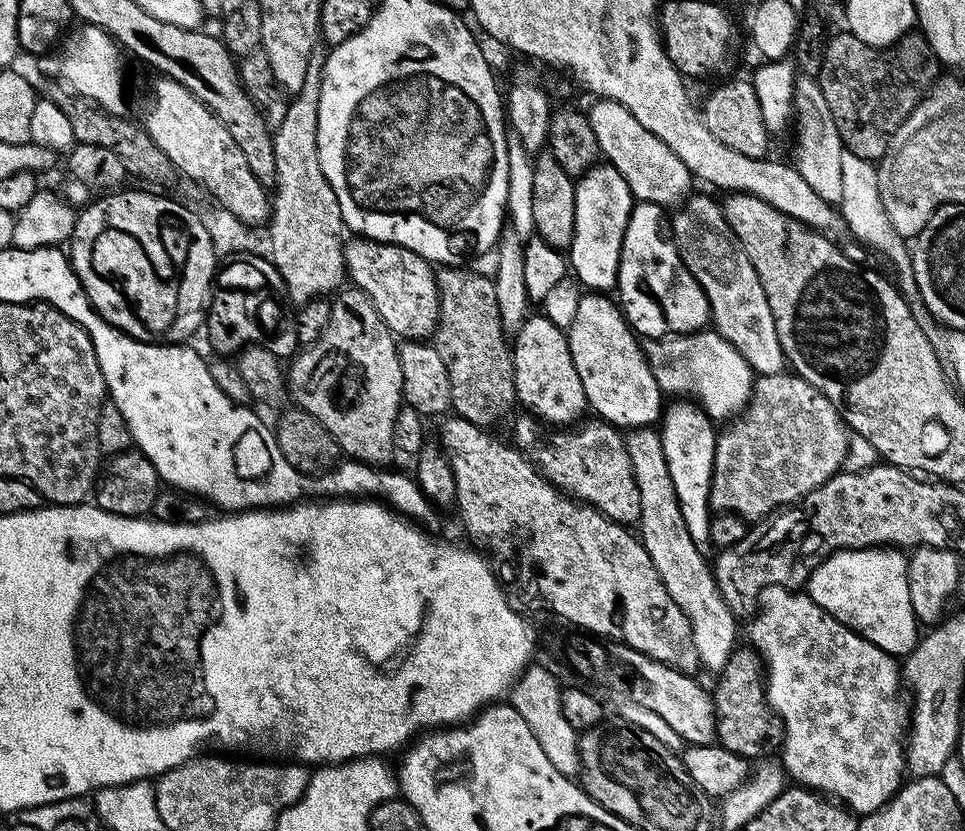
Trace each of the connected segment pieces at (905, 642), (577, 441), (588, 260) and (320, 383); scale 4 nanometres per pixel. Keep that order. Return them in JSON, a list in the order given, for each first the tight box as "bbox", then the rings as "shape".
[{"bbox":[806,546,922,658],"shape":[[[895,546],[879,548],[843,548],[840,552],[831,552],[820,561],[810,574],[806,585],[806,595],[822,610],[826,610],[838,622],[853,628],[857,634],[866,637],[878,650],[897,658],[909,656],[914,650],[922,632],[910,604],[910,582],[908,581],[908,556]]]},{"bbox":[515,414,642,526],"shape":[[[531,414],[523,415],[516,420],[515,447],[555,488],[581,504],[597,508],[615,524],[632,526],[639,521],[642,514],[639,488],[625,437],[617,429],[599,418],[592,418],[585,428],[557,430],[552,426],[545,427]]]},{"bbox":[568,163,635,292],"shape":[[[599,163],[577,179],[574,242],[568,249],[568,261],[583,287],[599,292],[608,292],[615,287],[622,238],[635,203],[626,180],[612,164]]]},{"bbox":[286,286,404,466],"shape":[[[355,286],[337,291],[332,300],[330,322],[326,322],[326,330],[322,330],[320,337],[307,345],[306,350],[293,355],[290,363],[292,365],[287,365],[286,368],[289,397],[294,401],[295,407],[306,410],[314,418],[318,418],[322,426],[326,426],[345,457],[373,466],[388,466],[393,463],[394,418],[398,418],[398,410],[404,399],[402,368],[398,362],[398,340],[386,326],[386,322],[382,322],[378,310],[374,308],[374,302],[370,302],[364,291]]]}]

